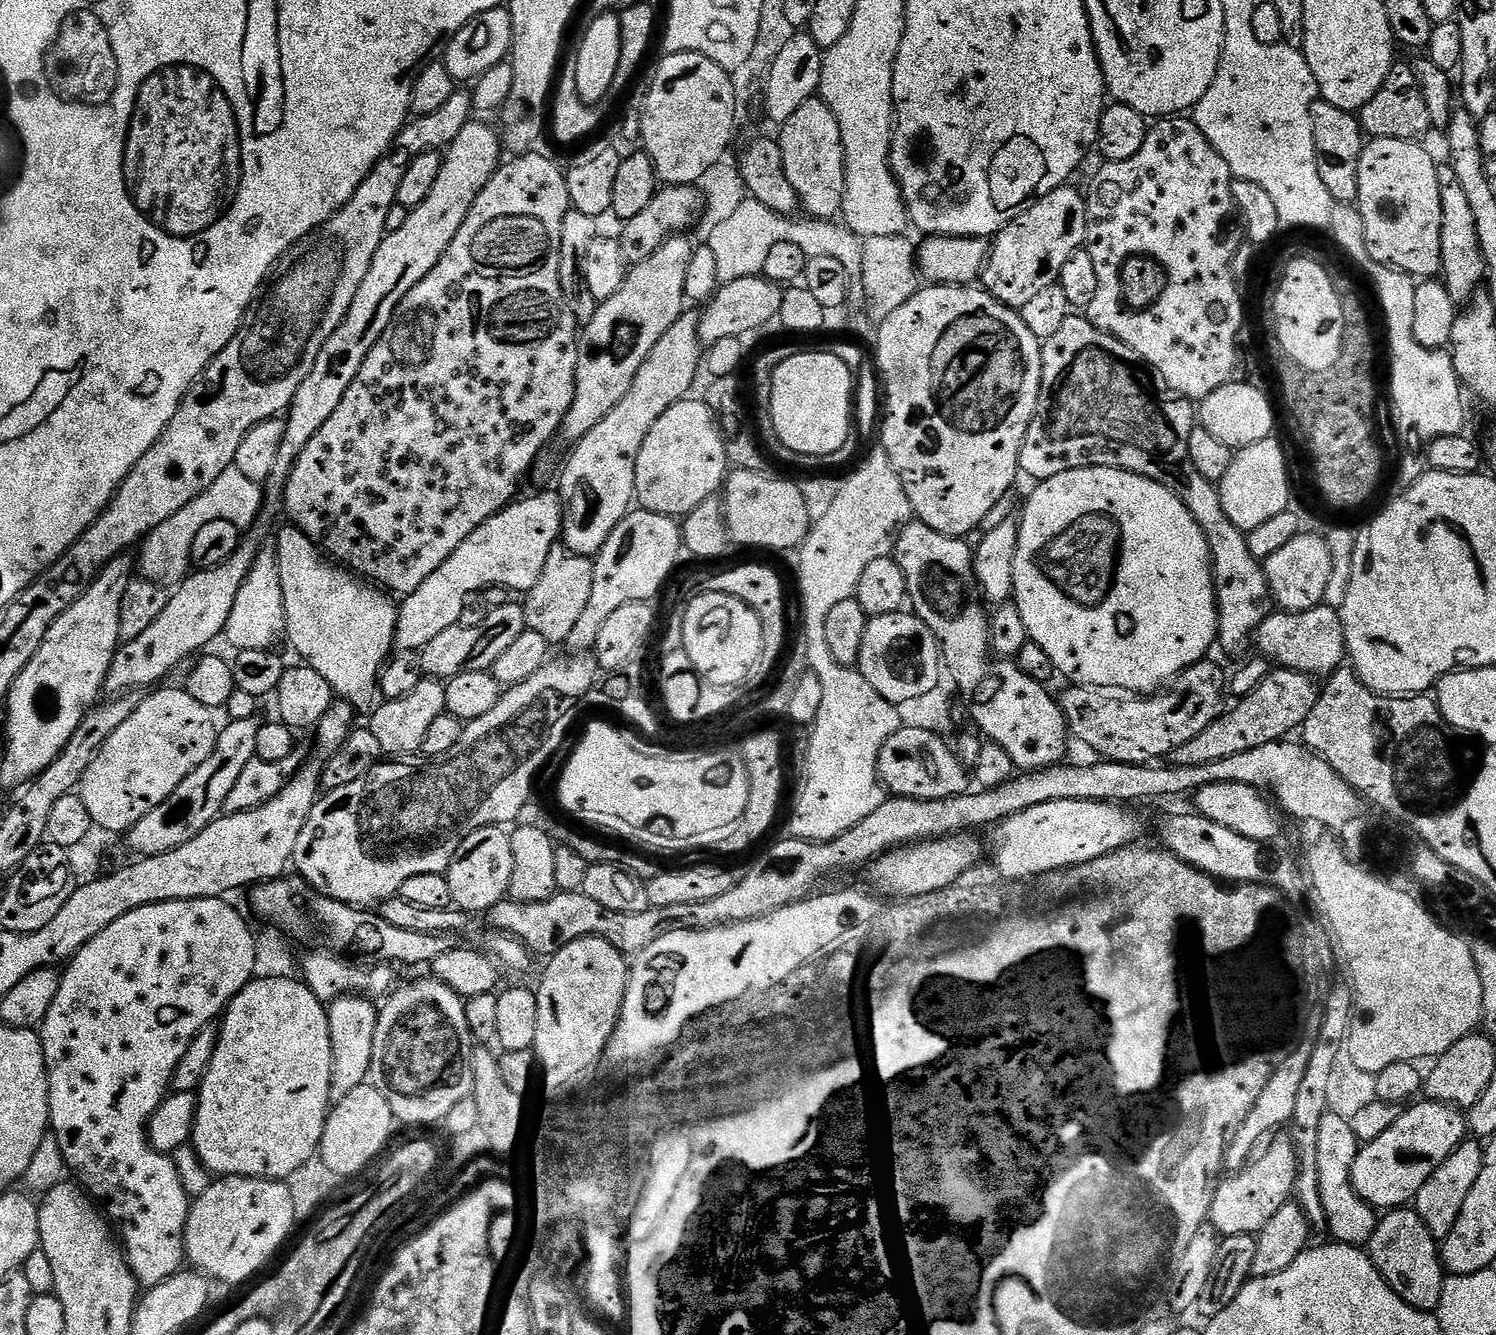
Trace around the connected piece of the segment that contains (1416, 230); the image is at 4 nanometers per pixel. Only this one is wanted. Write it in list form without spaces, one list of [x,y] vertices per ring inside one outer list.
[[[1372,138],[1365,143],[1362,150],[1362,158],[1358,162],[1358,194],[1356,204],[1362,214],[1364,233],[1366,234],[1366,250],[1370,250],[1370,258],[1374,262],[1385,264],[1387,268],[1394,268],[1407,272],[1413,278],[1432,278],[1440,272],[1440,255],[1442,254],[1442,194],[1438,182],[1438,160],[1435,160],[1426,149],[1423,143],[1411,140],[1399,140],[1398,138]]]

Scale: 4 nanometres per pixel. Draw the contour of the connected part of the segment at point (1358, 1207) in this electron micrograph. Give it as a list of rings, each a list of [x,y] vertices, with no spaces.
[[[1328,1112],[1322,1118],[1322,1126],[1318,1130],[1318,1178],[1320,1179],[1320,1197],[1322,1198],[1322,1210],[1324,1211],[1324,1224],[1332,1231],[1331,1239],[1337,1244],[1354,1244],[1357,1246],[1367,1245],[1372,1239],[1376,1222],[1378,1219],[1377,1209],[1367,1204],[1354,1190],[1352,1185],[1352,1167],[1356,1156],[1361,1150],[1360,1139],[1354,1134],[1352,1121],[1346,1117],[1339,1117],[1338,1114]]]

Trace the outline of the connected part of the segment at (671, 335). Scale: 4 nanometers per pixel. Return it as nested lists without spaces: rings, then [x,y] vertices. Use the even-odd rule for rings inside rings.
[[[686,310],[658,338],[658,343],[638,374],[626,390],[626,398],[590,430],[581,440],[575,441],[572,457],[560,476],[558,495],[564,506],[563,547],[579,556],[595,557],[602,550],[606,538],[614,534],[614,526],[622,522],[634,504],[636,495],[636,463],[638,450],[650,434],[650,426],[670,410],[679,400],[685,399],[696,384],[696,375],[702,372],[702,345],[698,338],[701,313]]]

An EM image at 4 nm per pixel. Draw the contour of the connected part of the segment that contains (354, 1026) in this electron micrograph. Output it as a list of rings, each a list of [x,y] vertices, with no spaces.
[[[349,994],[331,1001],[327,1005],[327,1010],[332,1047],[330,1094],[333,1101],[337,1101],[346,1098],[350,1090],[358,1090],[358,1086],[362,1086],[368,1080],[370,1062],[374,1058],[374,1030],[378,1008],[369,997],[363,994]]]

